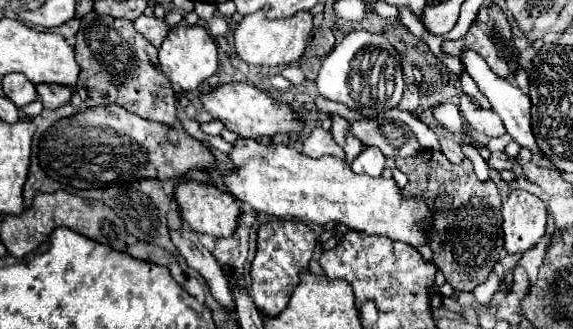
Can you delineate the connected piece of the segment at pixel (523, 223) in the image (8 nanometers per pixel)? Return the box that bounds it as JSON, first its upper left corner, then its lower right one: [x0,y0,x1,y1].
[501,190,547,254]

